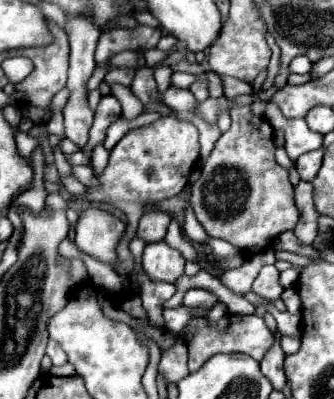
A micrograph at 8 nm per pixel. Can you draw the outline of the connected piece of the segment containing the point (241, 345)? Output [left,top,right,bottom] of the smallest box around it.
[187,314,273,372]

